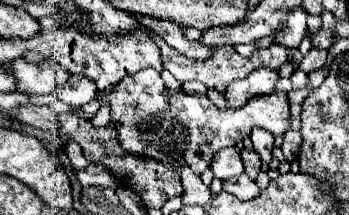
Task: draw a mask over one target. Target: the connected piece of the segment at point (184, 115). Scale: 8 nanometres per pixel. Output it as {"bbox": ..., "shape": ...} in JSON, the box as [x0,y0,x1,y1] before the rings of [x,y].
{"bbox":[100,67,292,175],"shape":[[[268,67],[254,69],[248,77],[232,81],[228,85],[224,97],[226,105],[232,109],[218,109],[214,103],[210,103],[206,95],[190,95],[184,91],[168,93],[156,69],[142,69],[134,75],[124,77],[106,97],[100,95],[100,101],[104,103],[106,99],[112,107],[112,121],[122,123],[118,129],[118,137],[130,153],[144,153],[144,157],[168,161],[170,165],[174,165],[174,169],[178,169],[180,163],[186,161],[186,165],[196,175],[202,175],[216,151],[240,143],[244,137],[250,135],[254,127],[262,127],[274,137],[284,135],[290,129],[292,115],[288,93],[274,91],[276,81],[276,71]]]}

